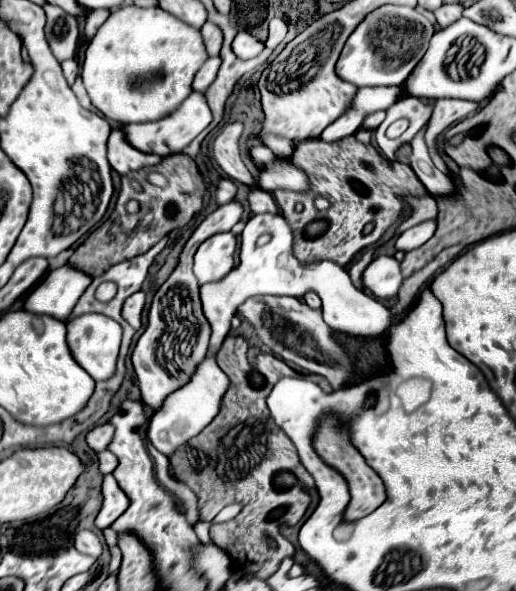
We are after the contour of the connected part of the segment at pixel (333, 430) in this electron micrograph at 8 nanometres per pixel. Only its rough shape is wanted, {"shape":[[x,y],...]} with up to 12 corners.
{"shape":[[324,417],[318,455],[350,485],[346,521],[386,501],[382,479],[352,447],[338,417]]}

